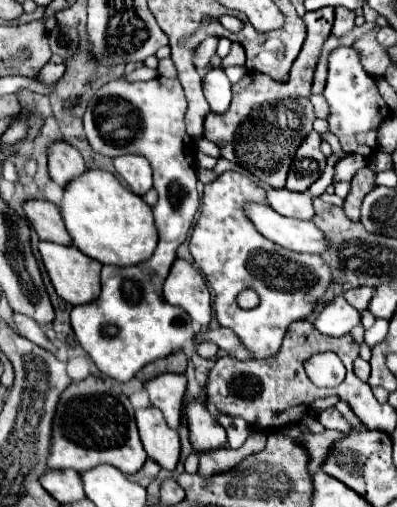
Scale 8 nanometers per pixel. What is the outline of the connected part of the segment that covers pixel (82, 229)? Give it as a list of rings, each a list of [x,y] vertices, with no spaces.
[[[93,169],[93,171],[85,171],[83,175],[79,175],[79,179],[73,179],[73,183],[65,187],[65,195],[61,201],[61,213],[63,213],[63,221],[67,225],[69,235],[73,237],[73,245],[79,251],[83,251],[87,257],[103,265],[117,265],[117,267],[139,265],[151,257],[159,241],[151,207],[139,195],[123,187],[109,171]]]

